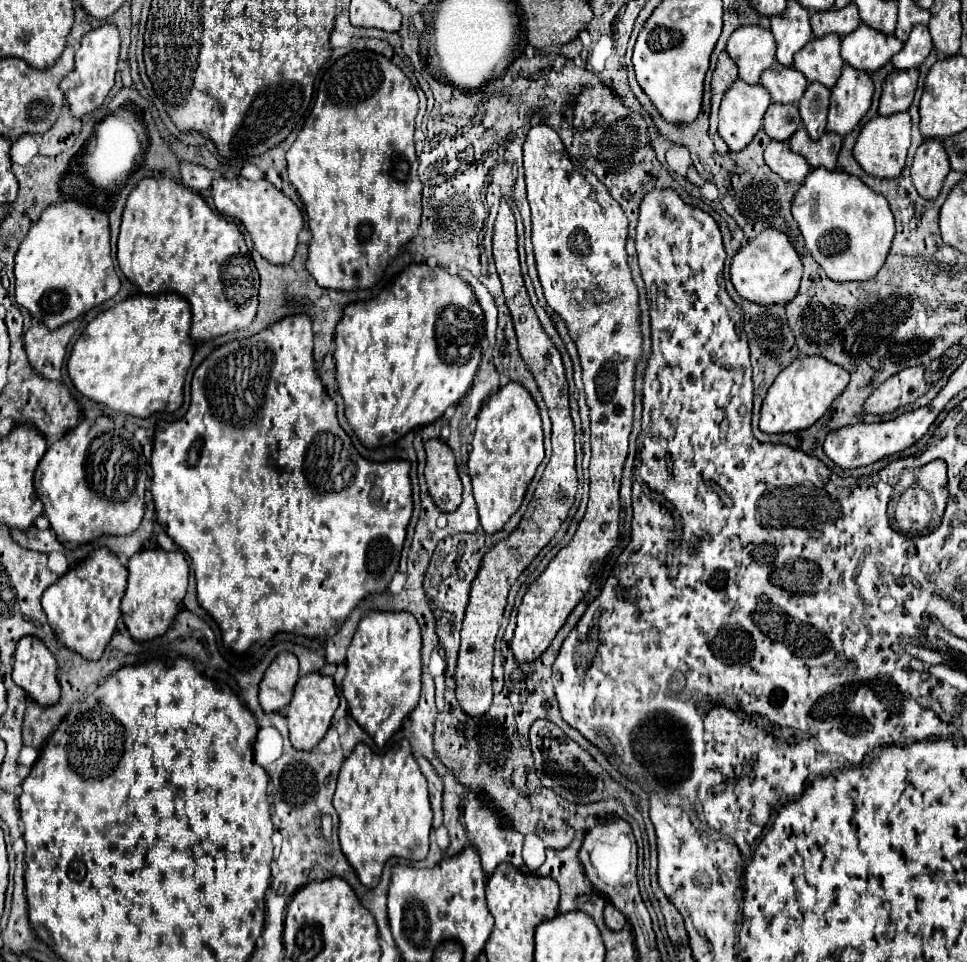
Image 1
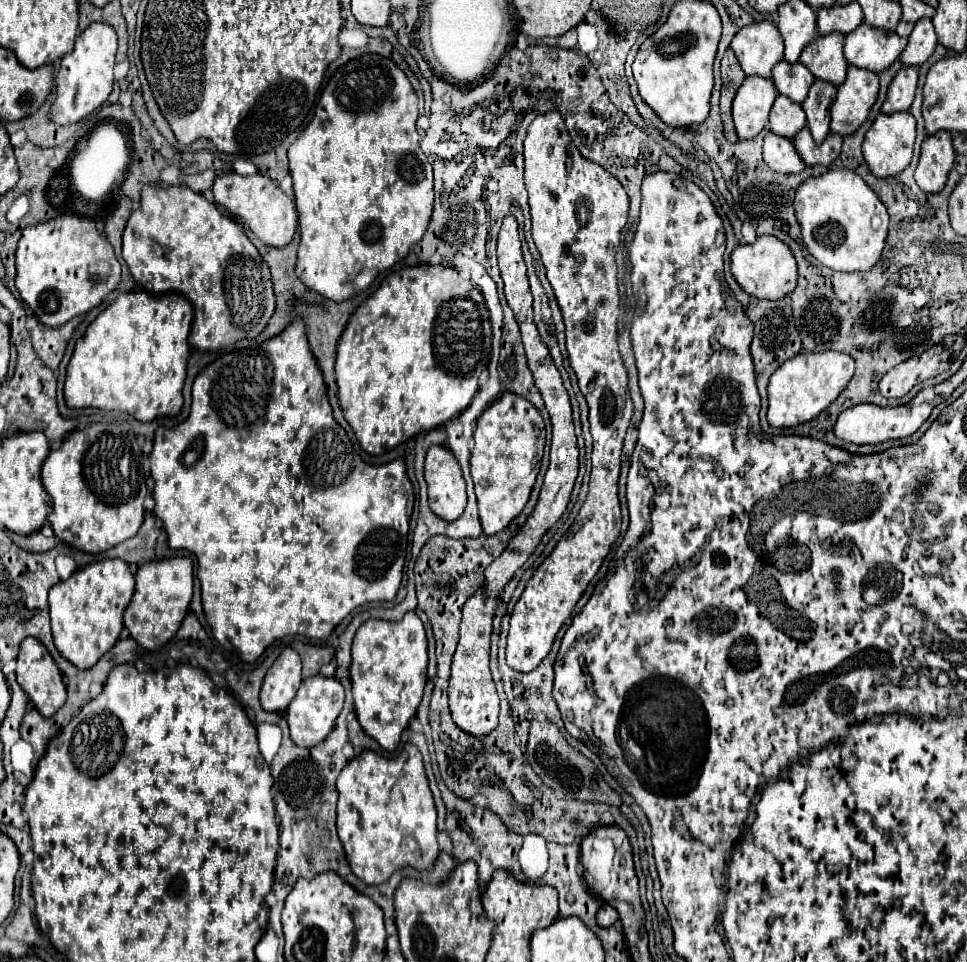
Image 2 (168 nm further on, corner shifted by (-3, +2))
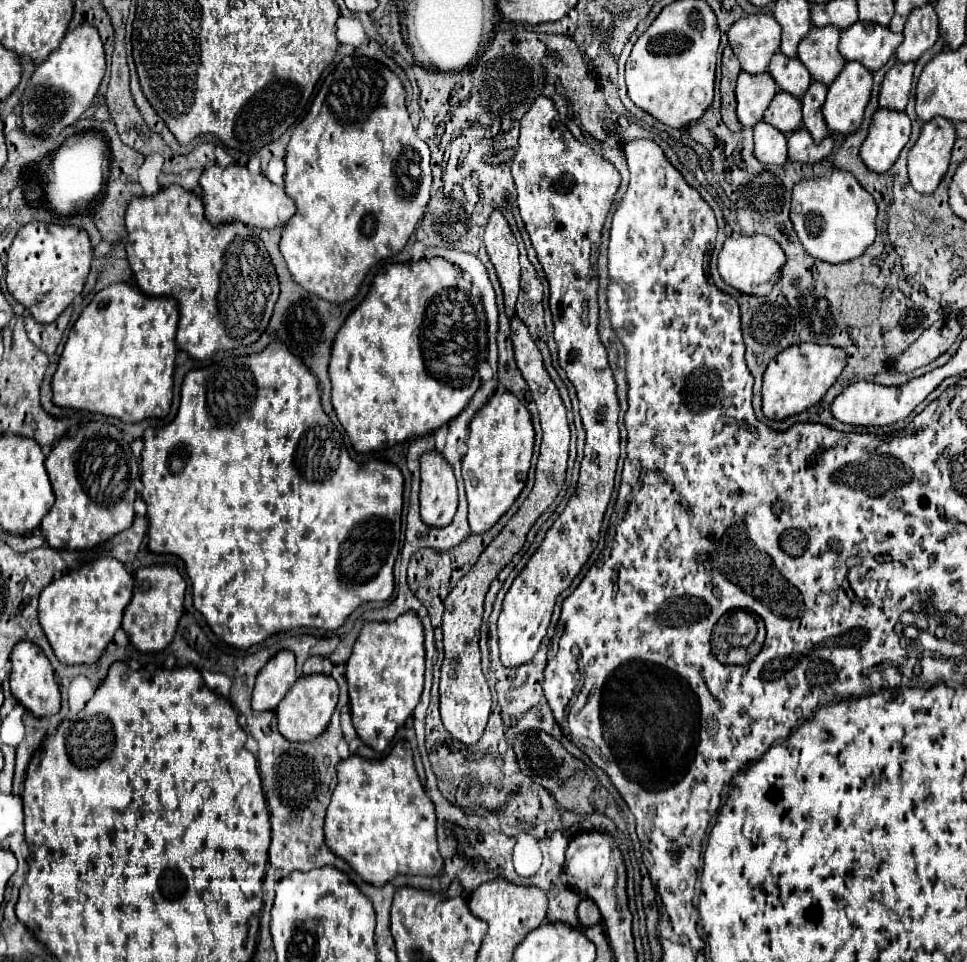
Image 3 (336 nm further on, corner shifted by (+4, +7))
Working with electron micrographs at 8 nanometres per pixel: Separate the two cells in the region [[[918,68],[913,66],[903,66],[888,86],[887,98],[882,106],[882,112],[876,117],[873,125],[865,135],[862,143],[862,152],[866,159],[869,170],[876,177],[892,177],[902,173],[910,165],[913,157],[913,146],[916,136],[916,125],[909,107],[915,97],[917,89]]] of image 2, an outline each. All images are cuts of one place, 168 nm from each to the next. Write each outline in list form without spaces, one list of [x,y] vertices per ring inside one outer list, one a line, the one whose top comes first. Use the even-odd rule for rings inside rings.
[[[903,66],[888,86],[887,98],[882,106],[882,113],[892,115],[903,111],[909,111],[917,89],[918,68]]]
[[[910,111],[892,113],[892,115],[881,112],[876,117],[862,143],[864,159],[866,159],[869,170],[876,177],[885,178],[899,175],[910,165],[913,157],[913,143],[916,138],[915,121]]]

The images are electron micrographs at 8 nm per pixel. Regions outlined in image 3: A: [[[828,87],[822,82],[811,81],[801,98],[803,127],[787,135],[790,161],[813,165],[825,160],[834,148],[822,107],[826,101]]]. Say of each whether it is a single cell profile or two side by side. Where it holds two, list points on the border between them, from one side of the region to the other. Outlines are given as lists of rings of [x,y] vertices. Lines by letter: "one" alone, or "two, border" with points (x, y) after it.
A: two, border (803, 127), (807, 129), (817, 142), (826, 135), (829, 135)

